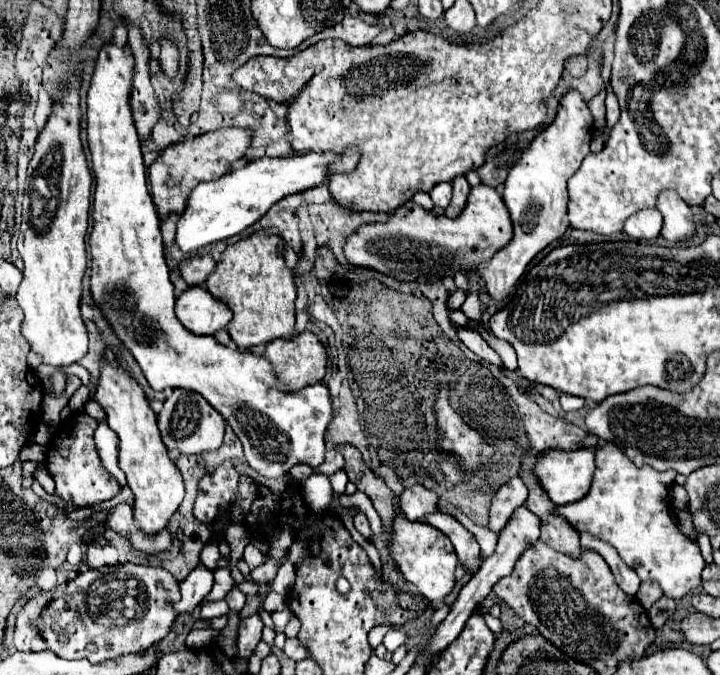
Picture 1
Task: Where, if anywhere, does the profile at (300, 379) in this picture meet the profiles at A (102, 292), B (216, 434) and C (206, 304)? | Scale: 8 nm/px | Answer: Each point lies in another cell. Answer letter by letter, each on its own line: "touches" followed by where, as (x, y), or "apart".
A: touches (282, 381)
B: apart
C: apart

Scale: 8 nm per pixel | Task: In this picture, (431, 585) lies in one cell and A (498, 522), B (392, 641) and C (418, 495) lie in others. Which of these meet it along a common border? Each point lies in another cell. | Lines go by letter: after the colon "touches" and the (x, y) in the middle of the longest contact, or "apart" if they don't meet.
A: apart
B: apart
C: touches (407, 518)

